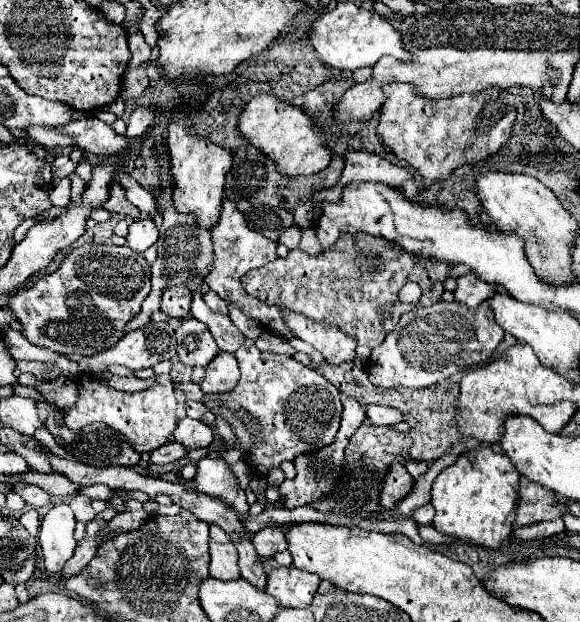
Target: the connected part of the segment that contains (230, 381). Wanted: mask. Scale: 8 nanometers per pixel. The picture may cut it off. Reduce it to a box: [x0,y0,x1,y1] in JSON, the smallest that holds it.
[201,353,239,393]

